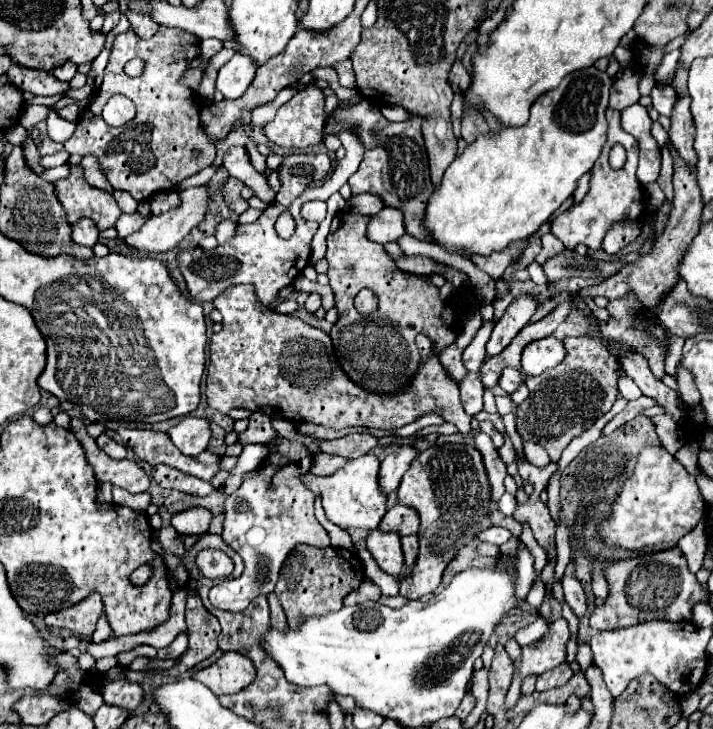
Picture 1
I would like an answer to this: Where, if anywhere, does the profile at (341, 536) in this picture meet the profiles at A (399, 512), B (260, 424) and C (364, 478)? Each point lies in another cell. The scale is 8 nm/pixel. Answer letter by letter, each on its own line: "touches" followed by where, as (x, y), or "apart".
A: apart
B: touches (320, 523)
C: touches (325, 514)

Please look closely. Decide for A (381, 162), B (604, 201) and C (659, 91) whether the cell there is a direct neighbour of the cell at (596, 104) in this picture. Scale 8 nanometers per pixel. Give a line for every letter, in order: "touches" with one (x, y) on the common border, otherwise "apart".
A: touches (424, 212)
B: touches (606, 137)
C: apart

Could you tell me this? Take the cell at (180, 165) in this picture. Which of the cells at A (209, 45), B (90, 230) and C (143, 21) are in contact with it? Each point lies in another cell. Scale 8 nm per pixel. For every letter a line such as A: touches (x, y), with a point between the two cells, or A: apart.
A: touches (199, 49)
B: apart
C: touches (144, 38)

